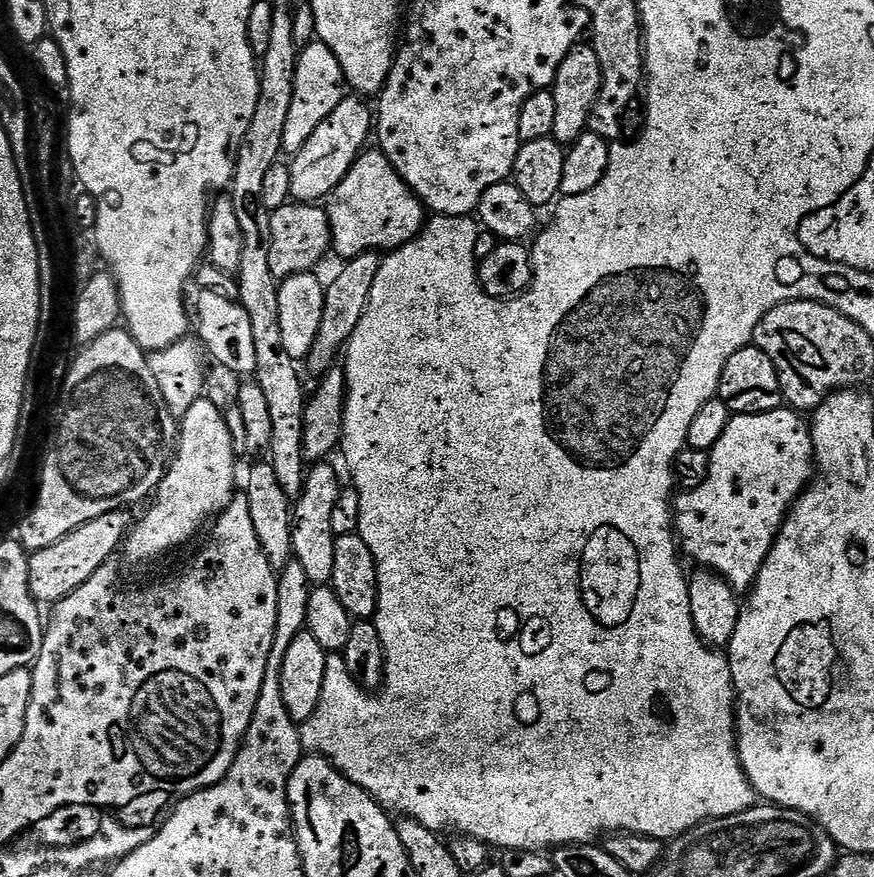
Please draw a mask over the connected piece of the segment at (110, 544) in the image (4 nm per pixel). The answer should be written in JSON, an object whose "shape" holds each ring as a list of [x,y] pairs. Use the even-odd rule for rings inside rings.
{"shape":[[[127,511],[102,514],[102,518],[94,518],[94,522],[86,522],[78,526],[66,538],[54,542],[54,546],[46,546],[46,550],[38,550],[28,557],[28,581],[30,594],[41,606],[54,606],[62,598],[74,594],[78,586],[90,582],[94,574],[103,564],[113,559],[112,555],[121,551],[122,545],[130,531]]]}

